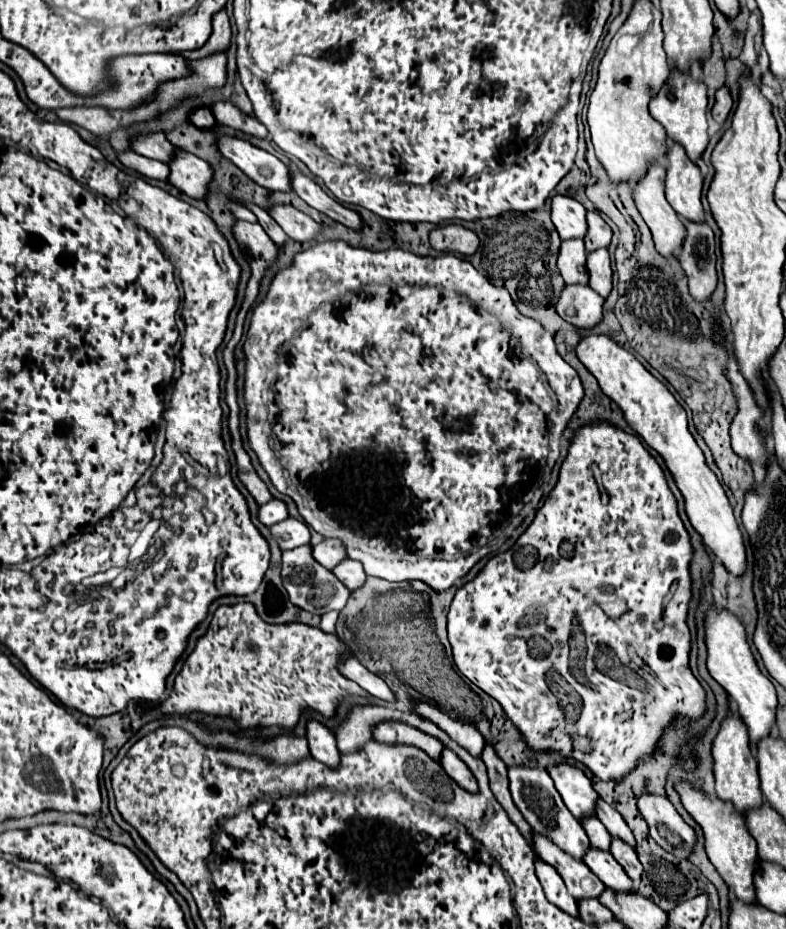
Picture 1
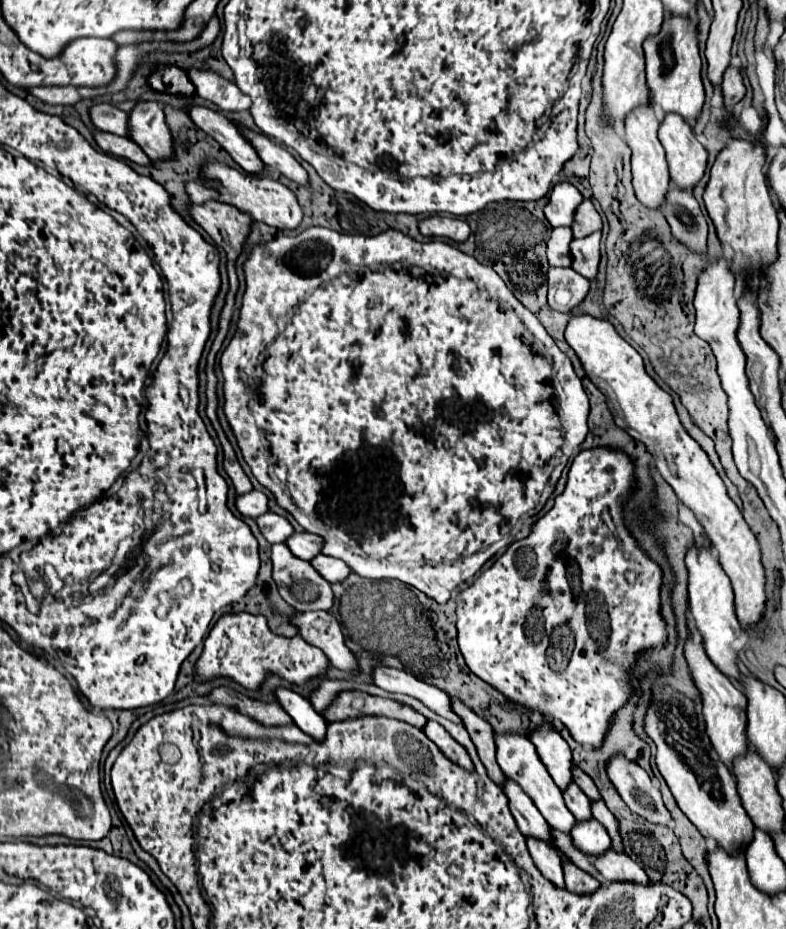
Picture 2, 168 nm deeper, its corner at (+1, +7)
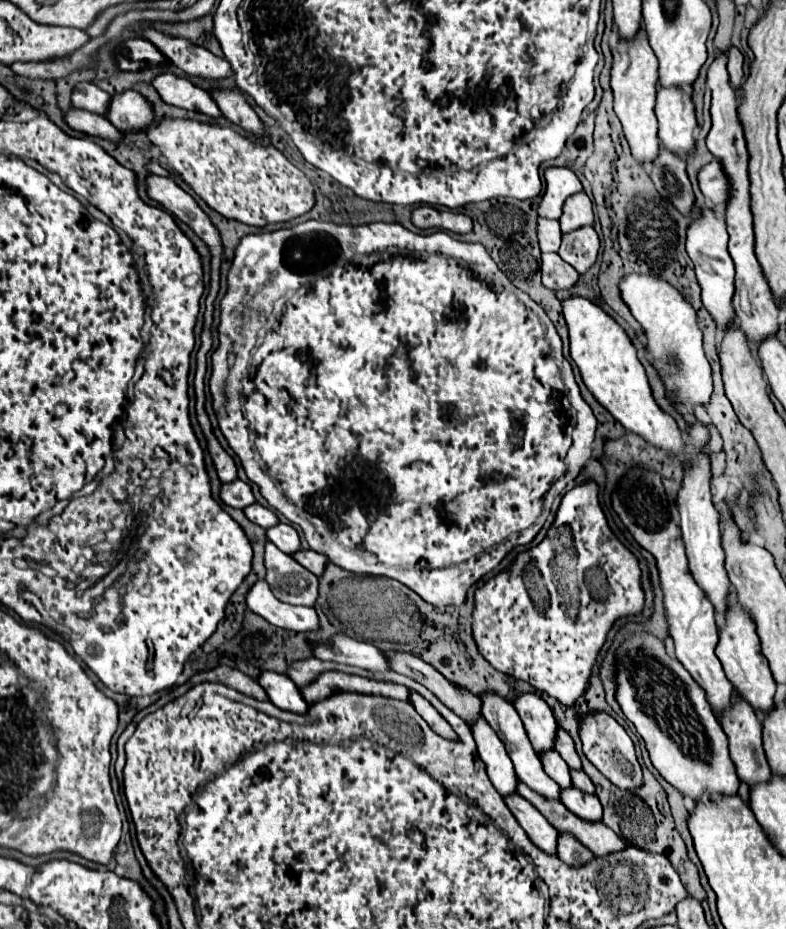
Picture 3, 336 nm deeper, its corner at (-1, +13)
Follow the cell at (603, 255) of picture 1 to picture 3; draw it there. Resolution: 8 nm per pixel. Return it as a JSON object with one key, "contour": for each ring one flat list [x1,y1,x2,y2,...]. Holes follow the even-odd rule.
{"contour":[[592,226,578,228,562,236,562,246,558,250,560,258,572,264,580,274,584,274,594,262,600,248,598,234]]}

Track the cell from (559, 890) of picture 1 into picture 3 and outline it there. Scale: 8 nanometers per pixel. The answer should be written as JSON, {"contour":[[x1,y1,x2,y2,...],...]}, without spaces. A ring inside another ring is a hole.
{"contour":[[520,794,504,798,504,802,510,808,510,812,514,814,514,818,518,820,518,824,528,834,528,838,542,852,546,852,550,856,558,856,558,850,556,850,556,846,558,846,558,832,554,832,554,828,548,824,548,820,542,814,528,800,524,800]]}

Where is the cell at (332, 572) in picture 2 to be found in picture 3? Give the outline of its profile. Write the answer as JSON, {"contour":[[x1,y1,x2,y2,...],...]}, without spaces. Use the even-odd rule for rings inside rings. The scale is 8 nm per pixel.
{"contour":[[300,550,294,554,294,558,306,566,310,572,314,572,316,576,322,576,322,572,326,570,326,566,330,564,330,560,324,554,318,554,314,550]]}

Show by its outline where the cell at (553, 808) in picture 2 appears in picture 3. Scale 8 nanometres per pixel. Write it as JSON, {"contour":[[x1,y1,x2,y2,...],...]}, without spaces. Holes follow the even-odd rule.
{"contour":[[488,692,486,696,482,696,482,716,486,718,486,722,494,728,494,732,498,732,498,738,506,744,506,752,510,752,510,758,514,762,514,770,518,772,518,780,522,780,530,790,538,792,540,796,544,796,546,800,560,800,560,788,558,784,554,784,554,780,550,780,550,776,544,772,544,766,538,758,538,754,534,752,532,744,530,744,530,738,526,736,526,730,524,730,524,724,516,712,516,708,502,700,500,696,494,696,492,692]]}

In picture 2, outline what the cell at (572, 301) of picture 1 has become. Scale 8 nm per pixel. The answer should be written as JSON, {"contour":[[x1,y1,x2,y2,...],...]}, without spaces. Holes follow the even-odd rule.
{"contour":[[548,268,548,304,558,312,570,312,590,290,590,280,576,274,572,268]]}

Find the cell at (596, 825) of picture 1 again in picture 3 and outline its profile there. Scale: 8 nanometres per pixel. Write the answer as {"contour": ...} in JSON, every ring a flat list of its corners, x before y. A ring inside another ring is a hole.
{"contour":[[550,752,550,756,540,756,542,766,546,768,546,774,562,788,572,788,572,778,570,778,570,768,564,764,564,760,558,756,558,752]]}

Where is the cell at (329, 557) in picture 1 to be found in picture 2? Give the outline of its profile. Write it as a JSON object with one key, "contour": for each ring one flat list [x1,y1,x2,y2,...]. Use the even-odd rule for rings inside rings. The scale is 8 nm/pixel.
{"contour":[[294,532,290,538,286,538,284,544,300,560,312,560,322,548,322,540,316,534,308,534,308,532,302,534]]}

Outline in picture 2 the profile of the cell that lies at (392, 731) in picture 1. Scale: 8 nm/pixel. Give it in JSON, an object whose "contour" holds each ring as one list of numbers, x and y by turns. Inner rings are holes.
{"contour":[[340,692,332,704,328,706,328,710,324,710,324,720,334,722,334,720,344,720,350,716,360,716,360,714,372,714,372,716,388,716,388,718,396,718,396,720,404,720,416,728,424,728,426,718,412,710,410,706,404,706,396,700,388,700,388,698,378,698,378,696,370,696,366,692]]}

